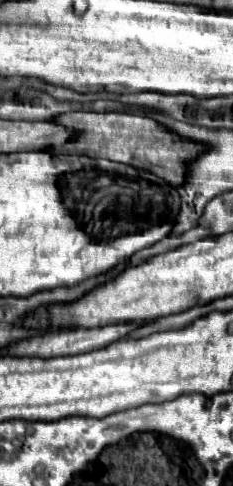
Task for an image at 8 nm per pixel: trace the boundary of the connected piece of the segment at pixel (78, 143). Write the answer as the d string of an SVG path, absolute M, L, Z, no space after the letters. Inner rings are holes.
M69 111L61 113L53 119L61 121L57 125L75 129L75 137L59 147L49 147L49 153L63 153L63 155L89 155L89 157L103 157L109 161L119 161L149 173L159 175L171 185L181 185L185 177L185 165L193 159L201 147L187 139L181 139L169 133L165 127L155 123L149 117L139 117L131 113L95 113L95 111Z

